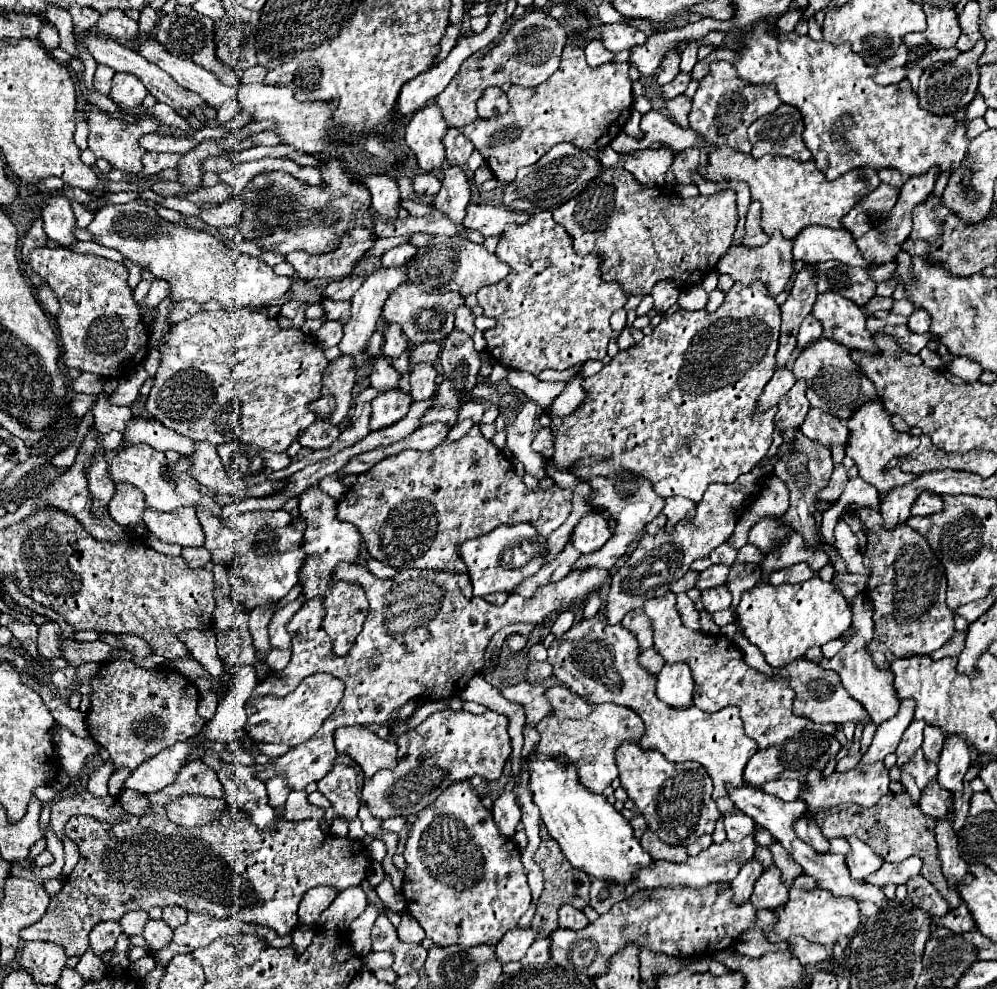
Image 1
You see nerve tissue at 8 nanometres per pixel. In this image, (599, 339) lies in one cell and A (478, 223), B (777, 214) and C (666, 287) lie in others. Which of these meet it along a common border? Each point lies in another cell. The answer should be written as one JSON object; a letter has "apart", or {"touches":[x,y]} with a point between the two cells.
{"A":{"touches":[511,223]},"B":"apart","C":"apart"}

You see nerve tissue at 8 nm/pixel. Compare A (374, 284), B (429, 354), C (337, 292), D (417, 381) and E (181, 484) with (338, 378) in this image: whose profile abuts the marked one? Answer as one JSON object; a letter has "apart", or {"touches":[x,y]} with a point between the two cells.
{"A":{"touches":[353,365]},"B":"apart","C":"apart","D":"apart","E":"apart"}

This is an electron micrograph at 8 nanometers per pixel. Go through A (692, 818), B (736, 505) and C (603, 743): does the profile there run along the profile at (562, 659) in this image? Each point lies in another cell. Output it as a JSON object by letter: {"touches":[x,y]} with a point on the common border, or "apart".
{"A":{"touches":[687,761]},"B":{"touches":[608,621]},"C":{"touches":[630,709]}}

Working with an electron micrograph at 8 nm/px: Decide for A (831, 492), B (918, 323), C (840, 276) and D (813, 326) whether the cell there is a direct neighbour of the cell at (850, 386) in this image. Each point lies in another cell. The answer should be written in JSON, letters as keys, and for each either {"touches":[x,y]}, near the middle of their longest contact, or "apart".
{"A":"apart","B":"apart","C":"apart","D":{"touches":[811,343]}}

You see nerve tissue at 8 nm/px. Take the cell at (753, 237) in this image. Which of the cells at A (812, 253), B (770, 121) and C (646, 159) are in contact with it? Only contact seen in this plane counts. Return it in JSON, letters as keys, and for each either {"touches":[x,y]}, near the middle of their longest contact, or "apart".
{"A":"apart","B":"apart","C":"apart"}

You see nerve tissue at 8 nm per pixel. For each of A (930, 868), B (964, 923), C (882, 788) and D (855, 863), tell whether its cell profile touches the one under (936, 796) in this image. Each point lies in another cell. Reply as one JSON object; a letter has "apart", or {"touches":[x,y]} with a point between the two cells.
{"A":{"touches":[925,813]},"B":"apart","C":"apart","D":"apart"}

